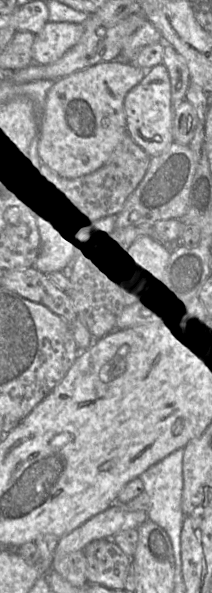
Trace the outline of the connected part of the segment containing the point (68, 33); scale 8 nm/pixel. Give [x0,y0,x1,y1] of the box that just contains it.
[32,22,83,65]

